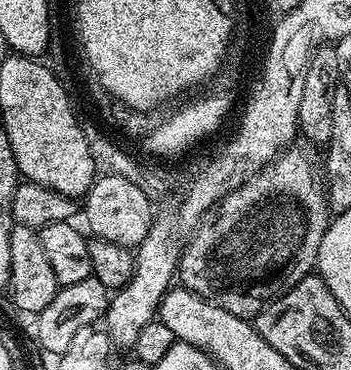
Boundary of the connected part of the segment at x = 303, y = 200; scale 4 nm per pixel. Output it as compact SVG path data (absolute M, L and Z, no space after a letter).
M308 144L289 145L280 151L272 162L269 162L263 170L252 174L238 188L234 188L232 192L220 199L203 218L200 219L196 230L192 234L192 239L188 242L188 247L183 247L180 255L180 265L178 267L178 282L190 292L194 292L198 296L202 296L202 300L206 300L210 304L218 304L218 308L226 308L226 312L234 312L234 316L239 318L255 319L256 313L272 301L273 298L280 297L282 291L288 290L294 284L298 284L303 278L309 277L313 273L316 265L316 257L318 256L318 248L322 244L322 236L328 230L330 221L330 207L328 205L328 187L326 185L326 166L320 158L315 154L313 147Z

